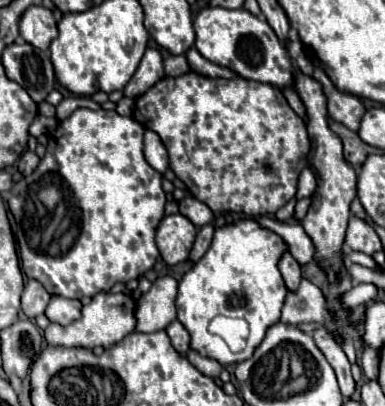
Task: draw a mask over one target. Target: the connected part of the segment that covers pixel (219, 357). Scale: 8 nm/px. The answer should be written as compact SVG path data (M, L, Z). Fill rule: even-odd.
M239 219L215 229L209 251L179 281L177 319L191 335L191 349L203 357L219 361L221 365L239 363L253 355L257 345L263 341L267 327L281 319L287 287L279 273L279 257L287 251L287 243L277 233L261 227L255 219ZM217 315L241 317L249 323L249 339L243 351L233 353L221 337L209 333L207 327Z

